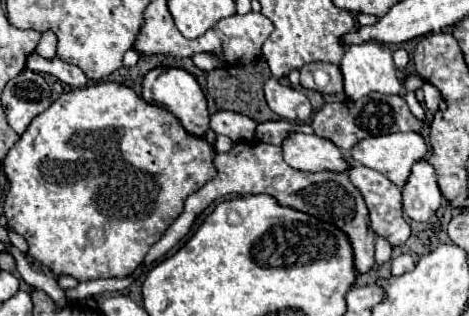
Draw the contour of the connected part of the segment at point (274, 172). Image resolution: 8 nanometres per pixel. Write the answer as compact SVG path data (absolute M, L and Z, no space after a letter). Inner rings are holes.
M256 140L238 142L232 146L230 152L216 154L214 156L214 168L216 168L216 176L186 200L186 208L180 214L180 218L174 220L168 226L166 234L150 248L150 252L146 254L146 260L144 260L148 266L152 262L160 260L166 252L170 252L188 234L192 220L208 204L212 204L216 198L226 196L226 194L238 194L238 196L268 194L268 196L276 198L276 202L280 206L288 206L288 208L294 208L298 212L316 216L322 222L330 222L330 224L338 226L350 238L350 246L354 252L354 270L358 274L366 274L374 266L374 234L370 234L368 210L366 210L362 194L350 182L348 174L294 170L284 162L282 148L272 146L272 144L264 144L264 142L256 142ZM328 198L330 198L330 204L328 204Z

